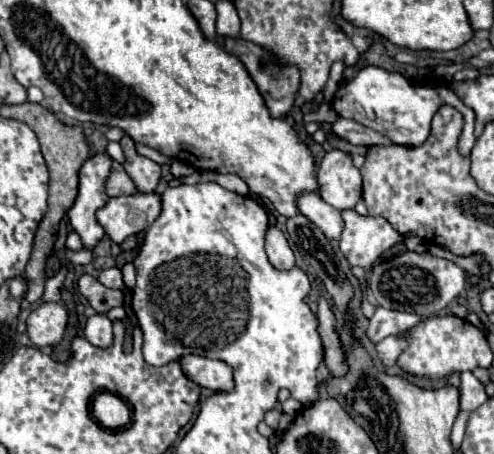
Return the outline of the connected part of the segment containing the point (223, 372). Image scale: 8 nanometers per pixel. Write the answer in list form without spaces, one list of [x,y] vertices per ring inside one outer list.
[[[182,355],[180,369],[190,381],[198,383],[200,387],[208,387],[212,391],[232,389],[232,367],[216,359],[208,359],[200,355]]]

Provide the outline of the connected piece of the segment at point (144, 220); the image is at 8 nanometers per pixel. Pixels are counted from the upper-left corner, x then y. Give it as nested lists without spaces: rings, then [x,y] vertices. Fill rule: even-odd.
[[[134,193],[108,199],[108,203],[96,211],[96,219],[114,243],[122,243],[128,235],[146,231],[156,221],[160,211],[162,211],[162,199],[158,193]]]

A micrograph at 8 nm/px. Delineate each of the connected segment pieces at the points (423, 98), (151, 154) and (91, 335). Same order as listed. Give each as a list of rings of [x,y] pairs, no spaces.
[[[364,67],[352,81],[342,83],[336,89],[332,99],[332,107],[340,117],[354,119],[370,129],[380,131],[382,135],[388,135],[392,143],[408,145],[408,147],[418,147],[428,139],[432,117],[438,111],[438,107],[444,107],[444,105],[450,105],[462,113],[464,127],[458,139],[458,151],[462,155],[470,155],[476,143],[472,109],[464,107],[458,95],[444,81],[438,81],[436,85],[412,85],[400,73],[388,73],[380,67]]]
[[[136,145],[136,149],[140,151],[140,155],[144,155],[144,157],[148,157],[148,159],[152,159],[152,161],[156,161],[156,163],[160,163],[160,165],[164,165],[164,163],[172,163],[172,159],[170,159],[170,157],[166,157],[166,155],[162,155],[162,153],[158,153],[158,151],[154,151],[154,149],[150,149],[150,147],[144,147],[144,145]]]
[[[92,315],[88,321],[86,321],[86,327],[84,327],[84,337],[94,345],[94,347],[100,347],[100,349],[106,349],[112,345],[112,321],[104,315]]]

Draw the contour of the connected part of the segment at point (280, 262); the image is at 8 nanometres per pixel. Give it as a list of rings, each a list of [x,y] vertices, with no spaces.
[[[276,225],[268,227],[264,247],[266,247],[266,255],[268,255],[270,263],[276,269],[292,269],[294,267],[294,253],[288,245],[288,239]]]

